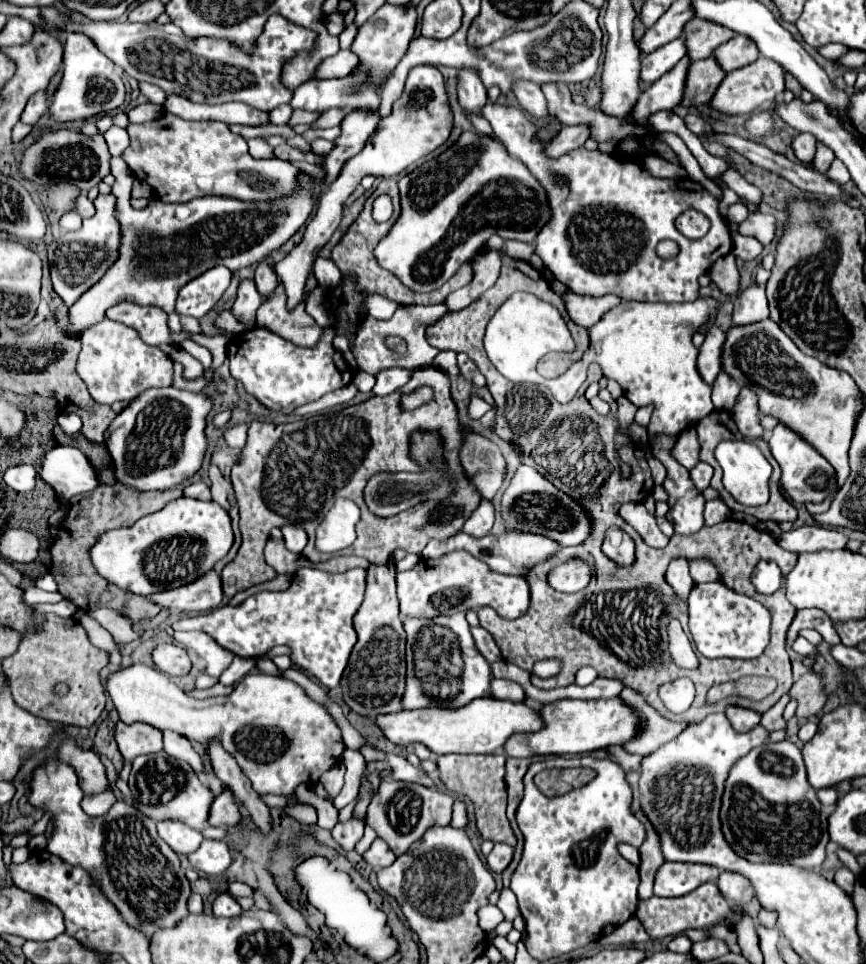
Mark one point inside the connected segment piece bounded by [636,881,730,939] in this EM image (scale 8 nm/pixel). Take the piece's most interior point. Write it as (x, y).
(705, 906)

